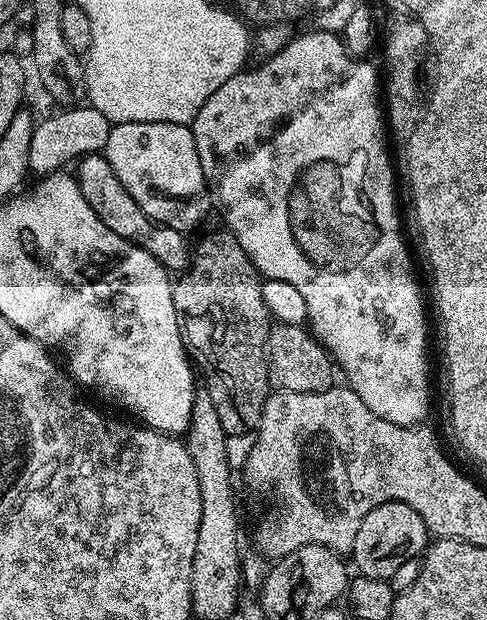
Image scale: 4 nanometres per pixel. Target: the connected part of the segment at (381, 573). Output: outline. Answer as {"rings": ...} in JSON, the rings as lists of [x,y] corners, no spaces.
{"rings":[[[387,502],[366,512],[358,527],[358,536],[354,536],[350,557],[356,561],[356,566],[360,569],[357,571],[363,577],[391,580],[394,572],[398,572],[399,566],[406,564],[406,560],[420,558],[429,542],[428,525],[422,516],[418,516],[418,512],[414,512],[414,508],[410,508],[410,504]]]}

